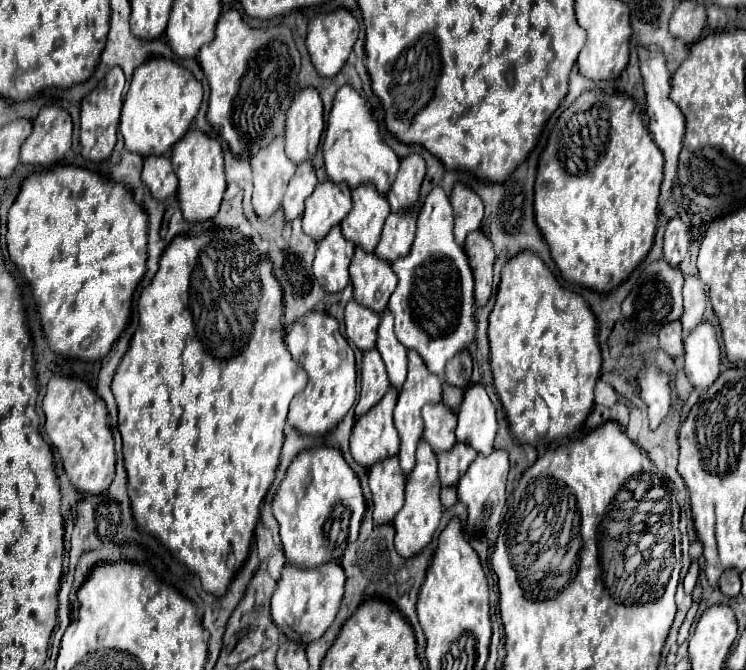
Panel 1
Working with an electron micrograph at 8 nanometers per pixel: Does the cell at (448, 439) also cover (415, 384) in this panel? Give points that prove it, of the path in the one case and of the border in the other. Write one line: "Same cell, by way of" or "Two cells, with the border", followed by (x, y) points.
Two cells, with the border (423, 438), (424, 420), (422, 419), (421, 414), (422, 409), (428, 403), (437, 403), (442, 400)

